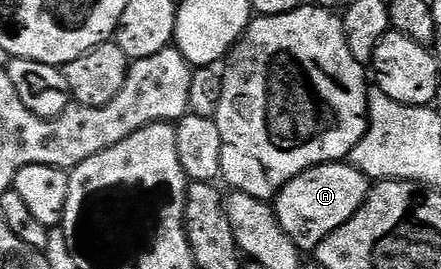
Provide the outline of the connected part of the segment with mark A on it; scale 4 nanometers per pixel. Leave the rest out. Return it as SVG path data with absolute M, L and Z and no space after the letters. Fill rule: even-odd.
M348 161L320 163L318 167L299 173L277 195L275 218L281 232L302 252L316 252L327 236L335 233L362 207L369 197L370 180L364 171Z

